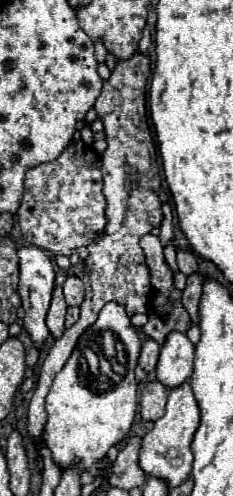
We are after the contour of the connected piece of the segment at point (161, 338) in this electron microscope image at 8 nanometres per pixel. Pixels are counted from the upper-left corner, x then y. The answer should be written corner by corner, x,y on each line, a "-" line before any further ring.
145,234
141,238
141,248
145,250
145,256
147,256
147,266
151,270
151,286
153,286
153,298
149,302
149,310
147,310
147,316
149,316
149,322
143,326
143,332
145,336
153,338
155,342
163,344
165,342
165,336
171,332
171,330
179,330
179,332
187,332
189,328
189,314
187,310
183,308
181,304
181,292
173,286
173,272
171,268
167,266
165,258
163,258
163,246
159,242
159,236
153,236
153,234

